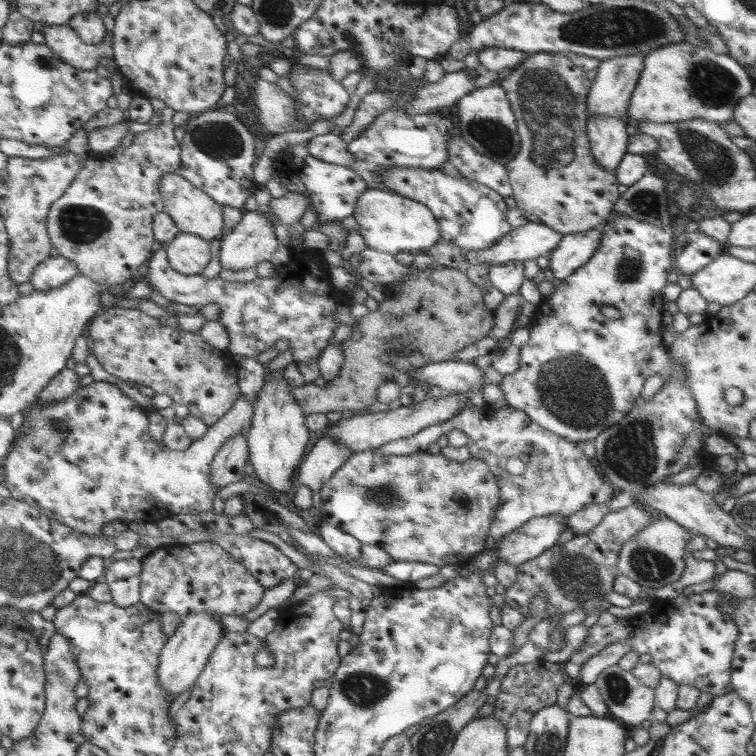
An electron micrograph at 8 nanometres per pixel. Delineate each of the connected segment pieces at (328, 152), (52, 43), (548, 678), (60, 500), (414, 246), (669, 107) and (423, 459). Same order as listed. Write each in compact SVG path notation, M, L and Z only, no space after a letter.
M323 134L323 136L315 136L309 144L309 154L317 160L323 160L325 164L337 164L337 166L349 166L351 164L351 156L345 150L345 142L335 134Z
M69 24L67 26L45 26L43 30L45 44L53 48L67 64L83 70L95 70L99 64L99 58L105 56L107 44L87 44L81 40L77 30L73 30Z
M543 658L537 660L537 662L531 662L531 664L511 666L507 670L507 674L501 680L499 694L495 698L491 698L491 704L495 706L491 718L495 718L505 730L507 752L511 752L513 748L523 746L527 742L529 722L531 722L533 714L537 714L545 706L553 706L555 704L555 692L565 680L567 678L563 676L561 664L551 664L551 662L545 662Z
M93 382L83 386L75 396L69 396L69 400L29 412L27 420L33 424L33 432L13 446L9 458L5 460L5 488L11 492L13 502L27 502L51 518L87 534L101 534L103 524L111 520L143 520L157 524L159 520L171 518L175 514L211 512L215 498L211 488L213 462L229 440L237 436L249 436L255 410L245 398L237 400L227 416L213 424L203 438L195 440L189 450L179 452L179 456L171 454L169 448L163 448L163 444L151 440L149 414L149 408L143 408L125 392L121 392L119 386L109 382Z
M365 190L363 196L357 200L357 210L353 218L359 224L359 234L365 238L369 250L379 250L395 256L397 252L423 252L441 240L441 230L433 212L407 196L379 190Z
M669 44L665 48L657 48L643 56L643 70L637 78L637 84L631 92L625 122L631 126L639 124L681 124L689 120L707 120L711 124L725 124L733 120L733 110L745 96L753 94L753 78L745 72L737 60L729 58L727 54L713 54L711 50L685 44Z
M431 452L409 456L353 454L321 490L321 520L351 534L361 544L385 550L393 562L463 566L485 550L497 506L499 486L481 458L463 462Z

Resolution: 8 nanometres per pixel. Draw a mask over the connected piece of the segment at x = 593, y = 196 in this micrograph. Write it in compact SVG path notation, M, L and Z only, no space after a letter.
M553 52L531 54L521 66L499 72L495 80L507 94L521 138L517 156L505 164L513 200L523 214L563 236L587 232L603 224L619 198L615 174L601 168L589 156L585 100L591 82L585 70L575 66L567 56Z

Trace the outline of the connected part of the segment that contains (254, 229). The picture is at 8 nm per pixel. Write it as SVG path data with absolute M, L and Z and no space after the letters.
M273 208L267 214L269 216L265 216L265 212L261 212L261 210L253 210L253 212L245 210L243 220L225 232L225 236L221 240L221 252L219 252L219 260L221 260L223 268L233 268L233 270L255 268L263 260L281 268L281 266L293 262L293 248L279 242L277 232L275 232L275 220L269 220L269 218L281 220L279 214Z

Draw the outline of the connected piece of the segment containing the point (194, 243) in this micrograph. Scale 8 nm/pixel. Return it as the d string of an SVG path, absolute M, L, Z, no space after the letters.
M181 230L181 234L167 244L167 252L173 268L191 276L201 274L211 262L209 240L185 230Z

